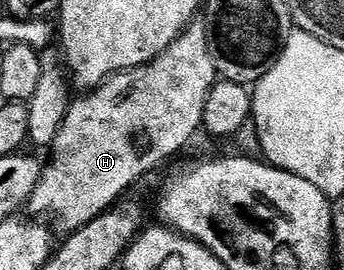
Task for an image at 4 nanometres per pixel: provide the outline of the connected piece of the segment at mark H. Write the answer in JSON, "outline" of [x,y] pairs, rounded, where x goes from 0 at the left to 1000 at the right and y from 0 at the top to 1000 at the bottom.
{"outline":[[[567,78],[529,119],[529,133],[512,152],[500,152],[500,167],[488,167],[488,181],[477,181],[477,196],[465,196],[442,226],[430,226],[404,248],[375,248],[366,263],[340,263],[334,278],[323,278],[294,307],[288,322],[253,333],[247,344],[206,378],[195,404],[195,426],[183,441],[183,459],[174,463],[172,489],[151,533],[151,559],[157,578],[122,622],[122,652],[105,685],[105,700],[87,719],[87,744],[81,756],[81,781],[90,800],[128,804],[116,796],[137,796],[140,807],[157,811],[154,837],[172,859],[201,863],[227,856],[244,833],[256,833],[279,804],[291,804],[299,781],[317,781],[323,767],[334,763],[358,733],[355,722],[375,700],[387,678],[401,678],[422,656],[433,633],[456,626],[468,604],[483,604],[552,511],[561,507],[573,485],[587,470],[587,437],[593,433],[593,374],[605,374],[605,344],[622,322],[628,304],[628,267],[616,241],[616,211],[605,196],[605,152],[599,148],[599,89],[587,78]]]}

